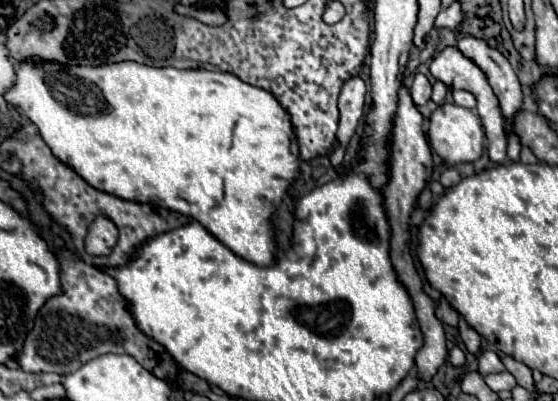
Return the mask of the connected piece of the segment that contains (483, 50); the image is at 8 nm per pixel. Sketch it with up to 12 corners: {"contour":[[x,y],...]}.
{"contour":[[461,38],[457,48],[489,78],[505,118],[507,156],[521,142],[511,122],[521,110],[519,78],[485,40]]}

